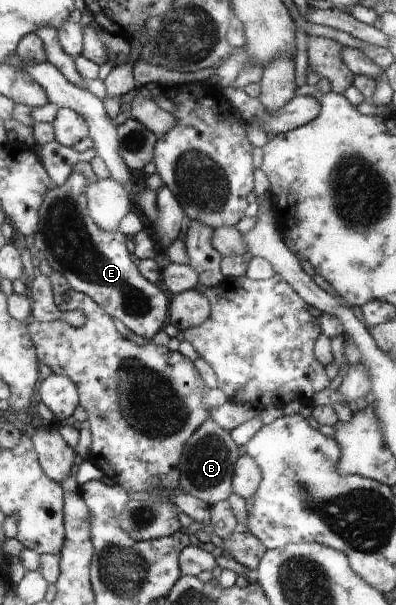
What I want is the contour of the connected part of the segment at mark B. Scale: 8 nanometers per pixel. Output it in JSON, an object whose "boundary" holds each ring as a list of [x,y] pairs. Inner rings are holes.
{"boundary":[[[207,418],[187,440],[181,453],[179,490],[203,500],[209,506],[227,500],[232,493],[232,476],[239,457],[237,448],[230,431],[221,428],[213,418]]]}

